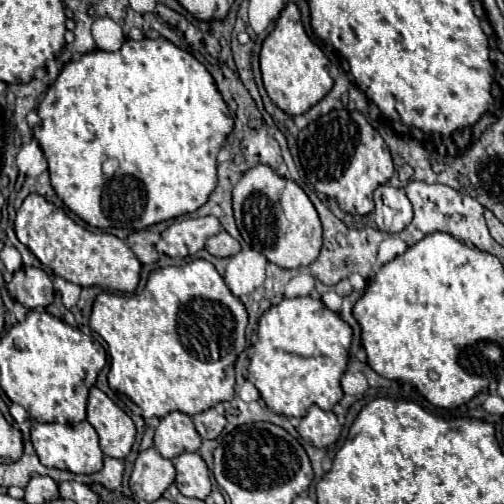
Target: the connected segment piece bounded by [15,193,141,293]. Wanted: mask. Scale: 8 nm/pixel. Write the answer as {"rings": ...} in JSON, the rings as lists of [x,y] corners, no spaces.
{"rings":[[[31,193],[17,211],[15,233],[17,239],[27,245],[45,267],[71,283],[77,283],[81,287],[97,285],[123,293],[133,293],[139,283],[141,263],[125,241],[109,233],[89,231],[87,227],[75,223],[63,209],[45,201],[37,193]]]}

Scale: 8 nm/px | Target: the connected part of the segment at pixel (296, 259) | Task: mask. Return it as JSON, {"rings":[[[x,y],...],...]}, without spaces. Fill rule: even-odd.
{"rings":[[[255,165],[255,167],[247,169],[241,175],[239,183],[233,189],[233,211],[235,211],[239,233],[245,239],[245,243],[251,245],[261,255],[265,255],[271,263],[275,263],[275,265],[279,265],[283,269],[297,269],[297,267],[311,265],[317,259],[317,255],[321,251],[321,221],[319,221],[319,213],[313,207],[313,203],[307,197],[307,193],[297,183],[293,179],[281,177],[273,167]]]}

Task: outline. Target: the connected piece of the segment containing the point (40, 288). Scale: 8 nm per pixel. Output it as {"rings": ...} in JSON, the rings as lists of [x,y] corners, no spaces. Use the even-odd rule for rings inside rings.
{"rings":[[[21,267],[19,271],[15,271],[7,287],[11,297],[29,309],[47,307],[49,303],[53,303],[55,297],[55,289],[49,275],[39,267]]]}

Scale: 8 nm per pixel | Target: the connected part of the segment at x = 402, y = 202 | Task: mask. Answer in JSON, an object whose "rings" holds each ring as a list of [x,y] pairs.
{"rings":[[[385,183],[373,193],[373,199],[375,199],[375,211],[373,211],[375,223],[381,231],[395,235],[411,223],[413,209],[403,189],[395,189]]]}

